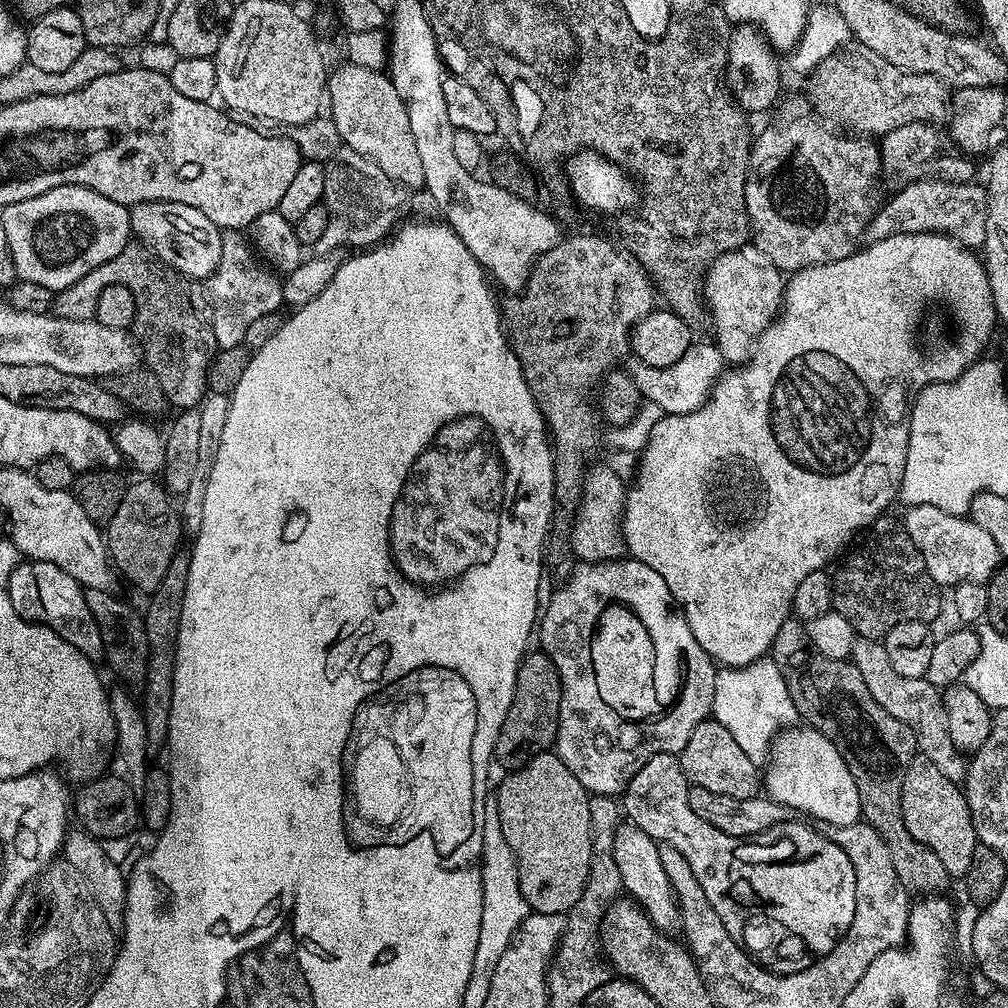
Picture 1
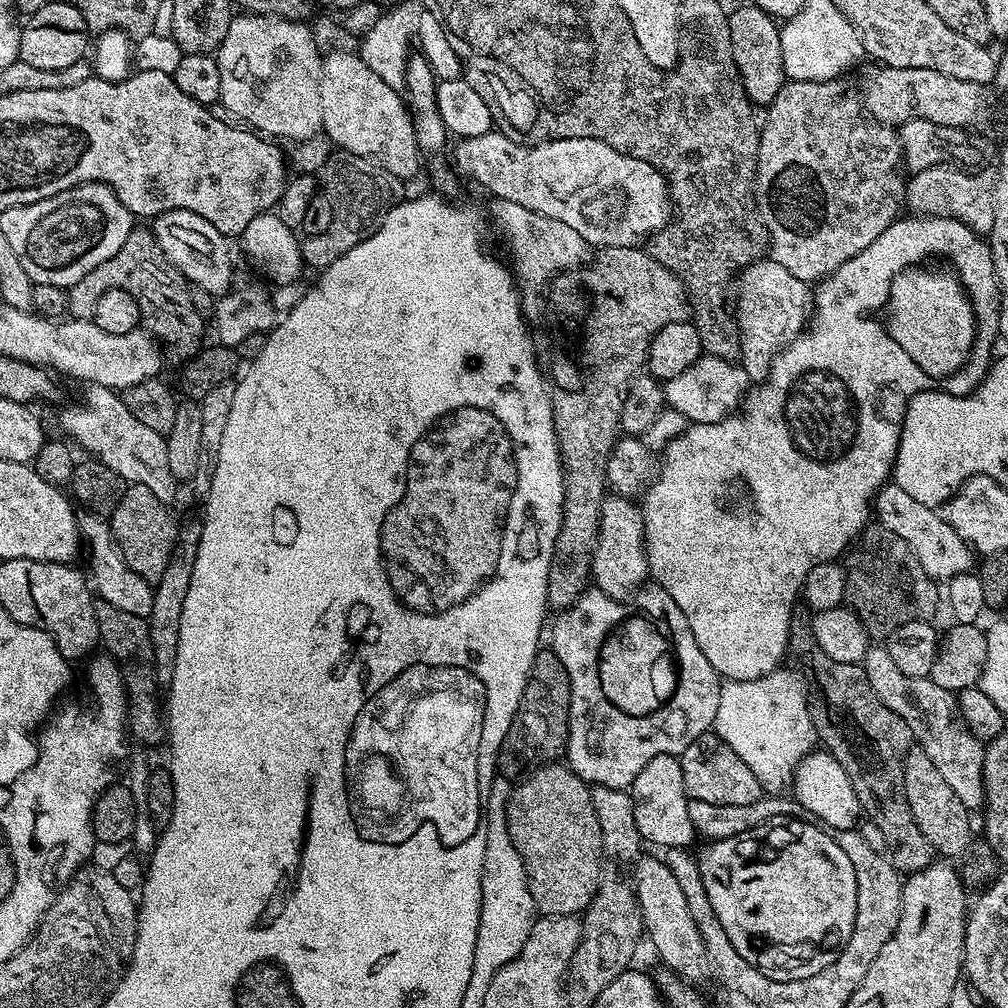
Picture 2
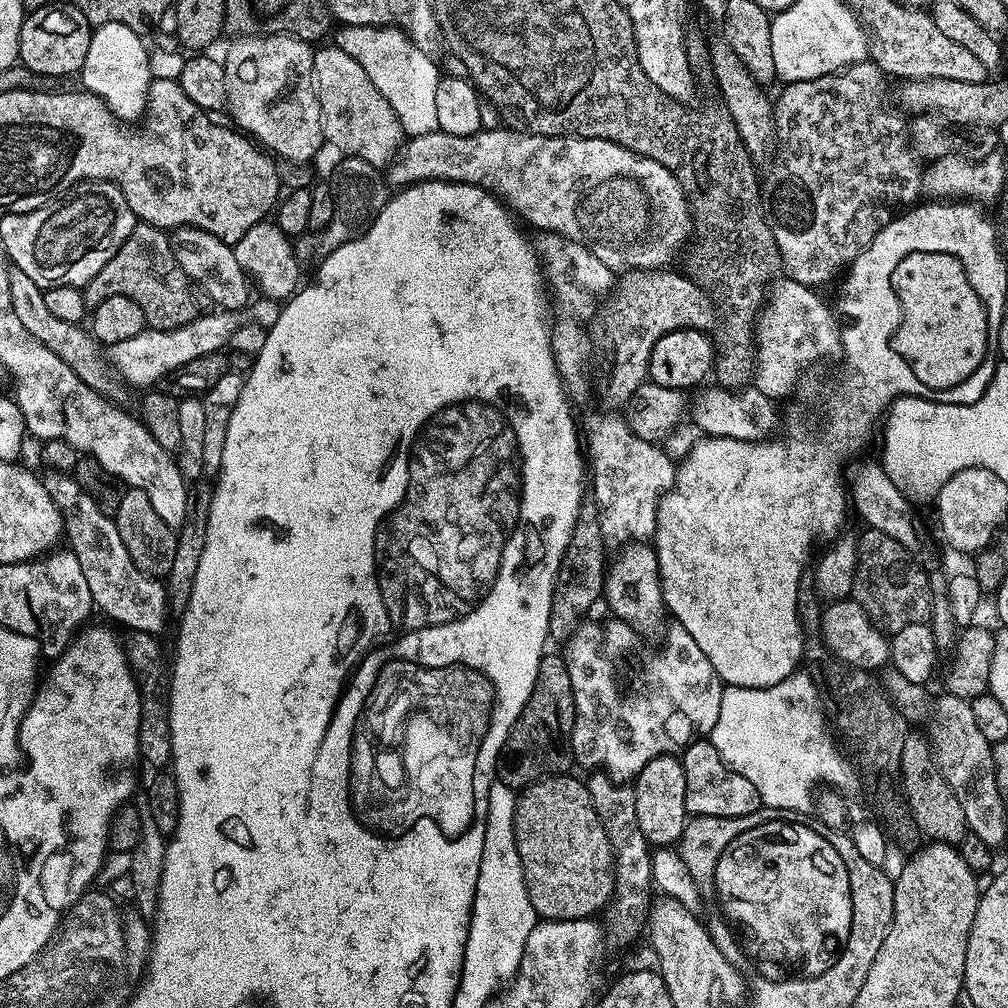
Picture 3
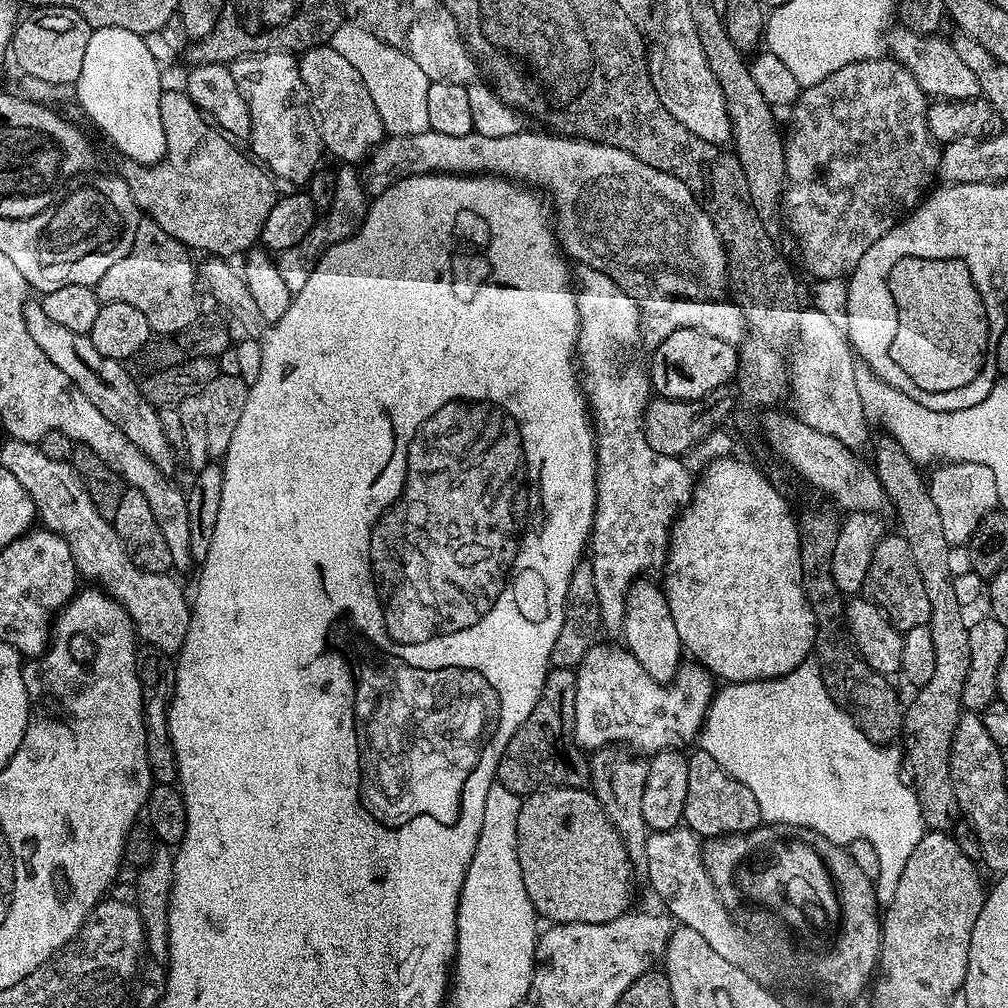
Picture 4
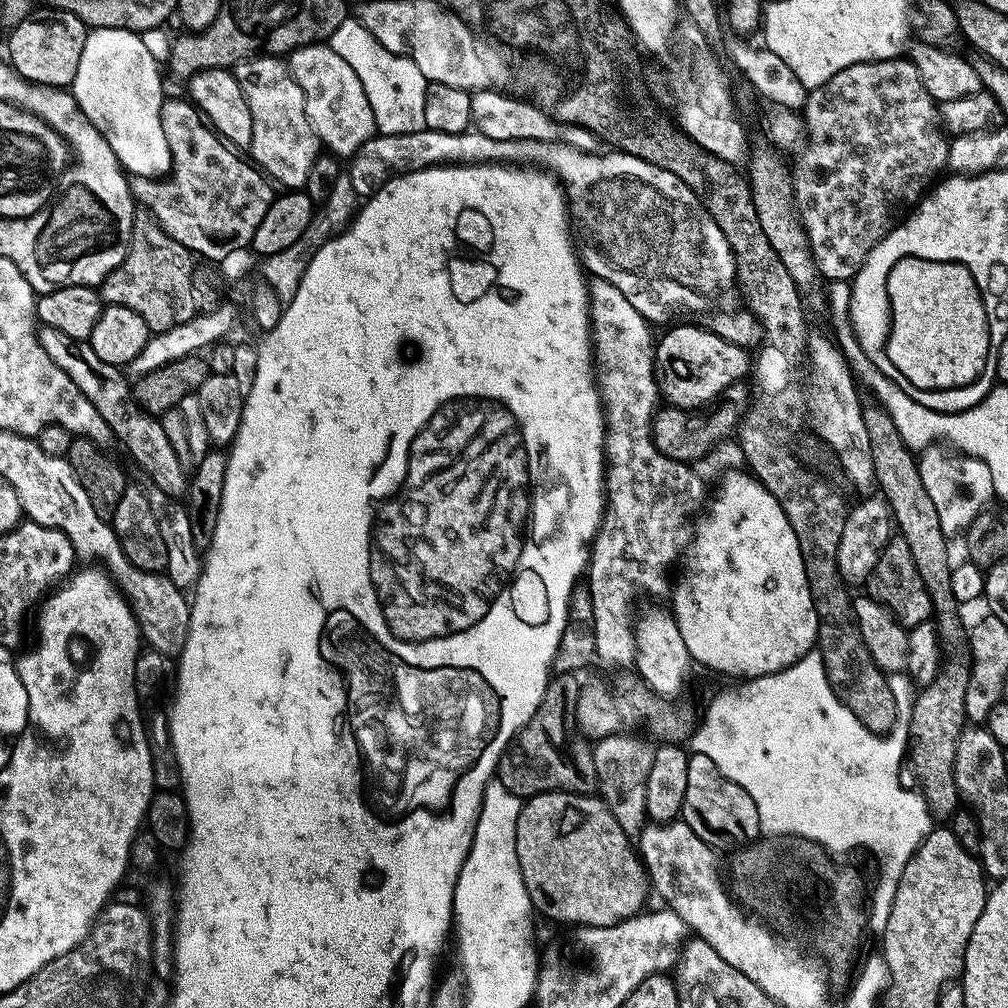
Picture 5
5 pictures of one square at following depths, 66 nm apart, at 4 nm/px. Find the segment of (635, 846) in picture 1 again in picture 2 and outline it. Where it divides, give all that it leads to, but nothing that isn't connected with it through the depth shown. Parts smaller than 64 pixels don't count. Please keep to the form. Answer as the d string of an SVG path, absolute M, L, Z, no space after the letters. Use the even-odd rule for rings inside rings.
M641 855L634 864L634 887L647 939L652 939L663 967L671 968L677 976L693 982L692 980L700 976L700 967L705 967L706 957L702 936L698 934L698 926L694 926L694 918L690 918L690 906L686 906L686 894L682 894L678 878L674 878L663 859L656 857L655 860L652 856L643 856Z

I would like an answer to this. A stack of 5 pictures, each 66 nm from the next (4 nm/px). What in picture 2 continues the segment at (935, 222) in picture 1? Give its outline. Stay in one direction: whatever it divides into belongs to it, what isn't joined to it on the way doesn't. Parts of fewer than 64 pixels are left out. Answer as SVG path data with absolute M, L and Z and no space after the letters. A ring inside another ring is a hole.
M949 163L930 166L907 177L904 204L909 213L918 216L941 216L954 218L970 230L987 234L994 226L994 180L984 172L966 172Z

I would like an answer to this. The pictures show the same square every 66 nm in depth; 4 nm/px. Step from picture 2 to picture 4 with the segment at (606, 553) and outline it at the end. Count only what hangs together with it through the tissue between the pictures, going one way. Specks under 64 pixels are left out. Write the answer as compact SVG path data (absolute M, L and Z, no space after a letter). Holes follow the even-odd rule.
M641 578L633 580L628 585L628 592L624 596L624 623L622 625L622 633L624 632L624 640L627 651L631 652L634 658L638 658L638 666L642 666L642 670L646 670L646 674L650 674L650 678L661 682L672 682L676 679L676 671L680 669L682 663L682 645L678 638L678 626L674 626L674 618L670 618L670 606L668 599L664 596L664 589L657 583L651 584L651 579Z

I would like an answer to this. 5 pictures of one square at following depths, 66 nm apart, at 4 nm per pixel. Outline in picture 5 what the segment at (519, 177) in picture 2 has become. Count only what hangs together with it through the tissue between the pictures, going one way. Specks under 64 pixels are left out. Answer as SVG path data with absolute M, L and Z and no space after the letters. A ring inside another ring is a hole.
M427 130L389 136L376 134L350 157L346 174L357 197L367 198L395 176L405 176L408 172L442 164L539 162L555 174L568 198L570 216L578 229L578 255L583 267L595 279L610 282L610 286L614 286L614 290L618 290L645 320L656 325L675 312L717 314L733 311L738 304L736 255L732 253L730 242L726 242L726 234L718 230L718 222L714 222L706 210L703 199L697 196L694 189L686 186L682 178L666 170L663 163L653 162L644 156L633 156L623 150L610 151L604 156L597 152L578 152L565 144L541 140L495 140L475 130L458 134Z

